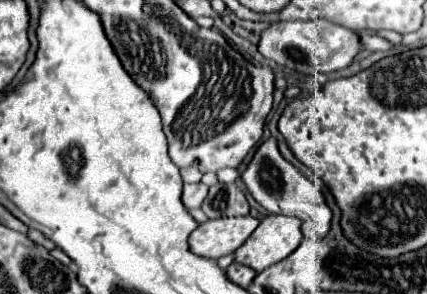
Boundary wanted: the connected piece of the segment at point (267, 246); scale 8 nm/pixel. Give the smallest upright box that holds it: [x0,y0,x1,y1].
[234,214,302,272]

